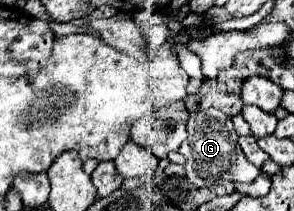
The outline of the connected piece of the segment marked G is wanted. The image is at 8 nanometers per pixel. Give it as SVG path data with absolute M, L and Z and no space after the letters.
M215 108L191 112L187 120L187 140L179 148L179 152L187 158L185 170L189 182L197 188L209 188L223 182L253 182L261 170L243 156L237 138L239 136L235 134L231 118L223 116L223 112Z

